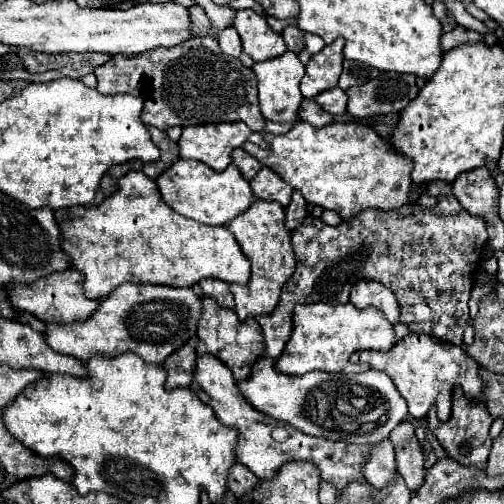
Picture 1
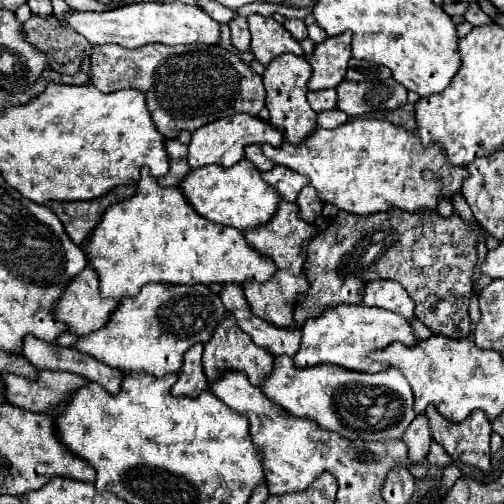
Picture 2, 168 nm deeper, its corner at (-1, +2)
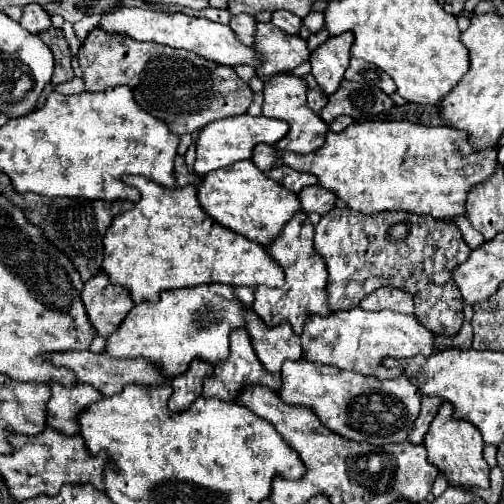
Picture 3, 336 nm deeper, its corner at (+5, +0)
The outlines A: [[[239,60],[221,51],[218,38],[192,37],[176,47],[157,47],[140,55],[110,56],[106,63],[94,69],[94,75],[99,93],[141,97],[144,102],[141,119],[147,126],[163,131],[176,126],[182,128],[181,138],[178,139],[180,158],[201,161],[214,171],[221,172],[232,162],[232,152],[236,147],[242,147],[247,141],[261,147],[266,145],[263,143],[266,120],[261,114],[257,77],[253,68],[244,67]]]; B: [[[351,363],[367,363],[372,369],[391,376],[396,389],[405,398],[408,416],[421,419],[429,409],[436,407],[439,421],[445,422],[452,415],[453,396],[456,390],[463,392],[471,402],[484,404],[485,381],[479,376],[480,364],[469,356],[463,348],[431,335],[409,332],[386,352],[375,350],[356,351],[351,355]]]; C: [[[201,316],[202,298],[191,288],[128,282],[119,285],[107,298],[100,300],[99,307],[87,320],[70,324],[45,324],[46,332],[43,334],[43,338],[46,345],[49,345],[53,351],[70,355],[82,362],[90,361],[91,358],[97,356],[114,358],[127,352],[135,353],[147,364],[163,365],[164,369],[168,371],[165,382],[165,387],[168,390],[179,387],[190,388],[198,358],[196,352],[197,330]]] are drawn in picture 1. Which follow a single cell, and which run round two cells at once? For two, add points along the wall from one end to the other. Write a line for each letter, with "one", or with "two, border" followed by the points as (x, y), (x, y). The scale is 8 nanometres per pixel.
A: two, border (181, 127), (209, 122), (242, 120), (254, 131), (262, 133)
B: one
C: two, border (196, 336), (193, 336), (176, 349), (164, 361), (163, 365)

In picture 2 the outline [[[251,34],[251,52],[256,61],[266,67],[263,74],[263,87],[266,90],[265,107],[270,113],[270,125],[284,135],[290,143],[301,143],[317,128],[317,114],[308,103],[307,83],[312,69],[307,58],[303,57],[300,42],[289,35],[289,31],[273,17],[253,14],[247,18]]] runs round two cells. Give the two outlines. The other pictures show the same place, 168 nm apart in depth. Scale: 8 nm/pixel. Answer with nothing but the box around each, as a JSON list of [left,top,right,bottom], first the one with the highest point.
[[247,14,303,65],[263,53,317,143]]

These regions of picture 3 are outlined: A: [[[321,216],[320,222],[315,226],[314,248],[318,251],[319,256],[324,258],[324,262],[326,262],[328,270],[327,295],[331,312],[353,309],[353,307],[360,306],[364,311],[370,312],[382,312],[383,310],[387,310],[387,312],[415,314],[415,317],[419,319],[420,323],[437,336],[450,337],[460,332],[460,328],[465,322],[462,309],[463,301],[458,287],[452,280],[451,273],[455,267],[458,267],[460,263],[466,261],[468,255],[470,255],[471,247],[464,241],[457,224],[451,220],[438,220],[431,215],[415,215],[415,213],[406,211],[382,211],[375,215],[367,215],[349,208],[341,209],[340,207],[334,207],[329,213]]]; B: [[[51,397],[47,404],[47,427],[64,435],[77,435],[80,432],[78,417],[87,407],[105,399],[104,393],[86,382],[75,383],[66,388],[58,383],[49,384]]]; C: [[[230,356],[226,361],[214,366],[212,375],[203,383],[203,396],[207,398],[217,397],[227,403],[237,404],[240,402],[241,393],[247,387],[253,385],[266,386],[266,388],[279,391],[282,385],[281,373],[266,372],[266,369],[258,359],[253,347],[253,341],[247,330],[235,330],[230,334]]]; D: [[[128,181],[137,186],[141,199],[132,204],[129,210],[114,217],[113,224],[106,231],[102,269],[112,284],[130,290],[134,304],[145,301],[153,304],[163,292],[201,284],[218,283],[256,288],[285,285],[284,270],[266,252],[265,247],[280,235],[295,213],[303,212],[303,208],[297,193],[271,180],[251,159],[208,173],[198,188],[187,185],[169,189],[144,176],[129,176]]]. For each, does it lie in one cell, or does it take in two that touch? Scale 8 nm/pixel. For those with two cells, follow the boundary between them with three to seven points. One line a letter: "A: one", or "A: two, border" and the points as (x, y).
A: two, border (359, 305), (373, 290), (381, 286), (393, 286), (402, 288), (412, 297), (415, 313)
B: one
C: one
D: two, border (197, 188), (196, 194), (199, 203), (215, 220), (249, 240), (259, 242), (264, 248)

